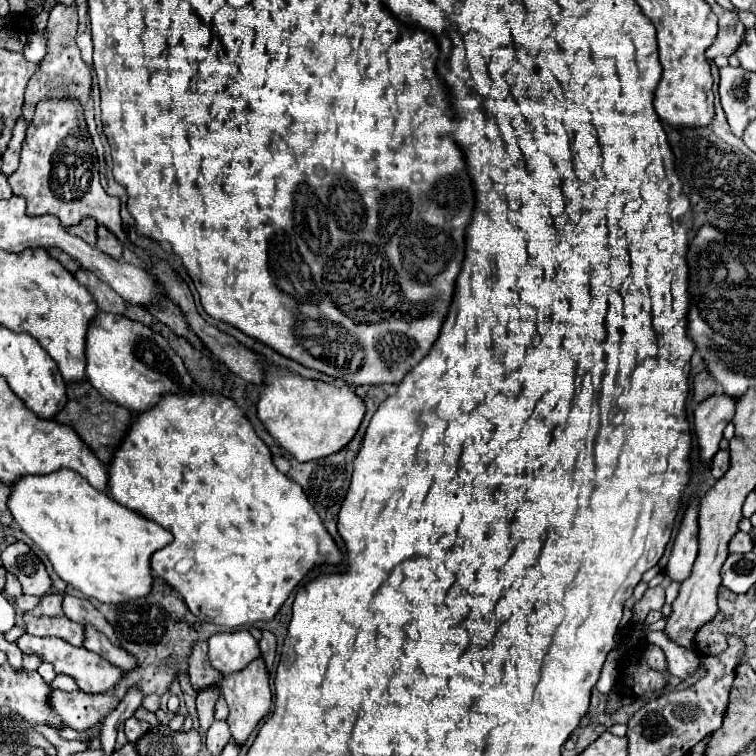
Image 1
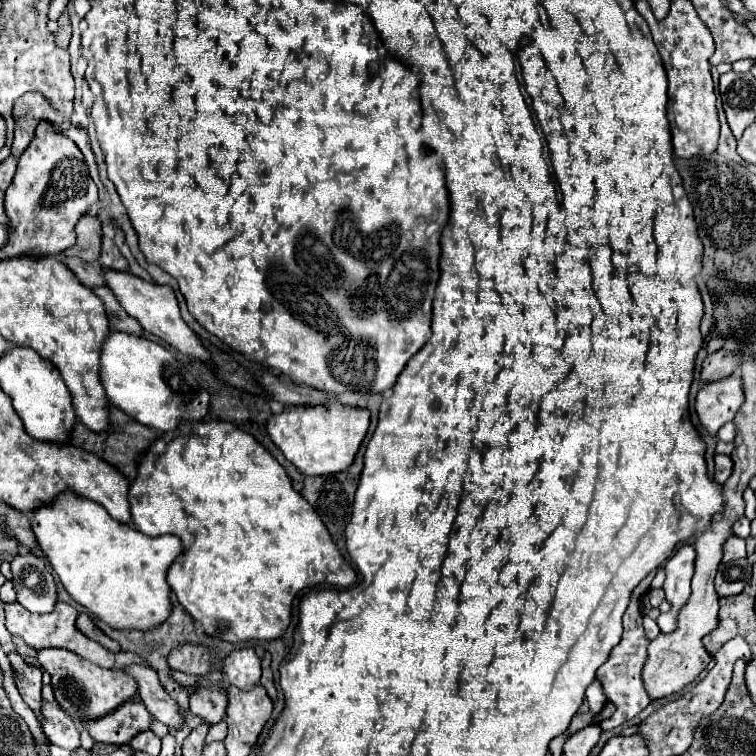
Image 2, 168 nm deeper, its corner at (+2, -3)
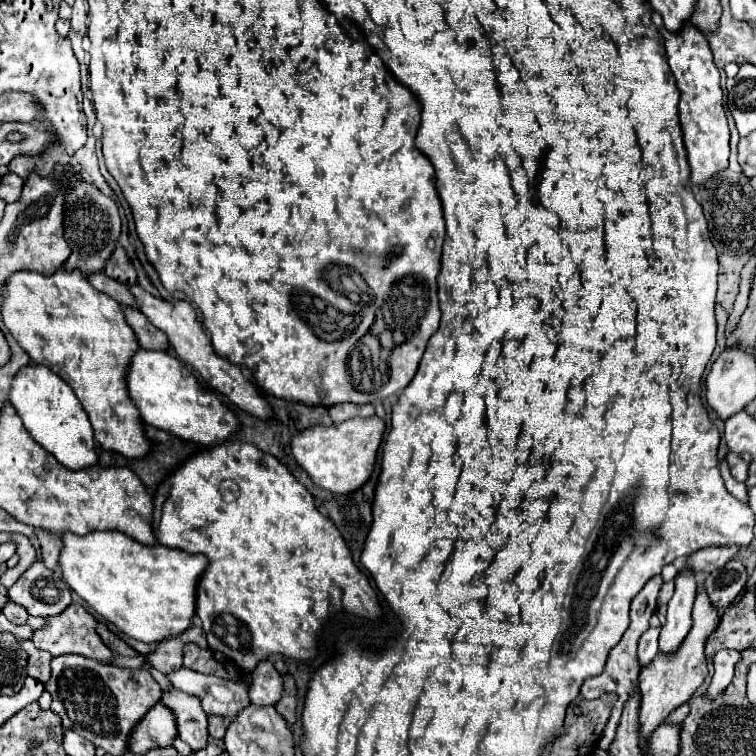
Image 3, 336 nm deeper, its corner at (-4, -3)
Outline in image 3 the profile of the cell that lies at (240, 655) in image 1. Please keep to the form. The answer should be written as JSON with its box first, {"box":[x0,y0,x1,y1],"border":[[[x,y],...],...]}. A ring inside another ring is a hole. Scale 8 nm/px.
{"box":[250,660,284,706],"border":[[[270,660],[260,662],[250,678],[250,702],[256,706],[276,706],[284,692],[284,680],[274,668],[274,664]]]}

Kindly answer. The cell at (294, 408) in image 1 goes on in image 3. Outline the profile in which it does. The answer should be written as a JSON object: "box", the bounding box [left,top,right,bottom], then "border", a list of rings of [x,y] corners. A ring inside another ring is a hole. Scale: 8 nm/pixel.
{"box":[292,418,386,494],"border":[[[352,418],[336,426],[312,426],[292,438],[292,454],[308,472],[314,484],[332,492],[346,494],[362,488],[374,472],[376,454],[382,444],[386,424],[382,418]]]}

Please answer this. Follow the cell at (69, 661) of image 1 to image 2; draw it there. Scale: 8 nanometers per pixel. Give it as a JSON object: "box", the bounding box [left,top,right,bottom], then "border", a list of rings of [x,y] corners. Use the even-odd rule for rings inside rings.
{"box":[38,648,138,720],"border":[[[44,648],[38,650],[38,662],[40,666],[52,674],[52,686],[56,694],[56,702],[66,710],[66,714],[72,720],[90,720],[100,718],[126,700],[132,700],[138,686],[132,676],[120,672],[120,670],[108,670],[100,668],[96,664],[90,664],[88,660],[62,650],[62,648]]]}

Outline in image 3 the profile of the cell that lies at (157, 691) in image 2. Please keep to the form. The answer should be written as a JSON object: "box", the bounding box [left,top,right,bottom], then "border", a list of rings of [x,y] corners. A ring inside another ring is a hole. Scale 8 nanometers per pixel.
{"box":[162,690,208,750],"border":[[[180,690],[164,692],[162,704],[166,704],[178,722],[178,736],[192,748],[202,750],[208,744],[208,716],[204,714],[200,700],[182,694]]]}

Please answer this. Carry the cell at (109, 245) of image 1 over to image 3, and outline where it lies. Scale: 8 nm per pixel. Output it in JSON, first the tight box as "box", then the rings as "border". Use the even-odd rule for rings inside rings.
{"box":[104,246,136,286],"border":[[[120,246],[110,256],[104,274],[110,276],[110,278],[114,278],[114,280],[118,280],[118,282],[122,282],[122,284],[126,284],[126,286],[134,286],[136,284],[136,270],[130,264],[124,248],[120,248]]]}

